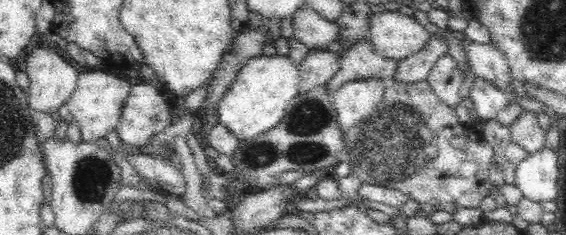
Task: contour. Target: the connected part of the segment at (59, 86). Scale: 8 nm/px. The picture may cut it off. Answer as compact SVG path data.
M36 48L27 59L29 76L27 103L35 113L51 117L66 105L76 88L79 72L64 62L54 50Z

